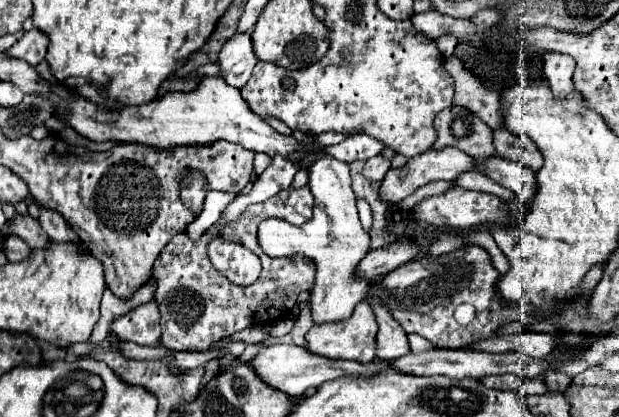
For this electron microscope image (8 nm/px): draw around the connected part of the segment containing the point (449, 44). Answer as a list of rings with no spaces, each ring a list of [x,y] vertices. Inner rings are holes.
[[[446,33],[446,35],[442,35],[442,37],[436,39],[436,45],[438,45],[438,49],[440,49],[440,53],[444,57],[450,57],[454,53],[456,43],[458,43],[458,39],[454,35],[450,35],[450,33]]]

